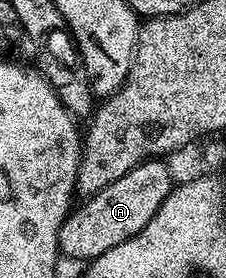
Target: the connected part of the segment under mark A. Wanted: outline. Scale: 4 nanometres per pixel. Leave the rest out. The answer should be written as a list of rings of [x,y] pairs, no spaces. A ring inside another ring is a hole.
[[[161,158],[144,160],[139,166],[127,170],[123,178],[115,178],[111,186],[88,197],[82,208],[74,207],[65,217],[57,235],[60,255],[88,262],[99,254],[107,254],[111,246],[119,246],[119,242],[135,238],[135,234],[139,234],[139,230],[143,230],[143,226],[155,218],[169,192],[175,187],[175,179],[165,163]]]

